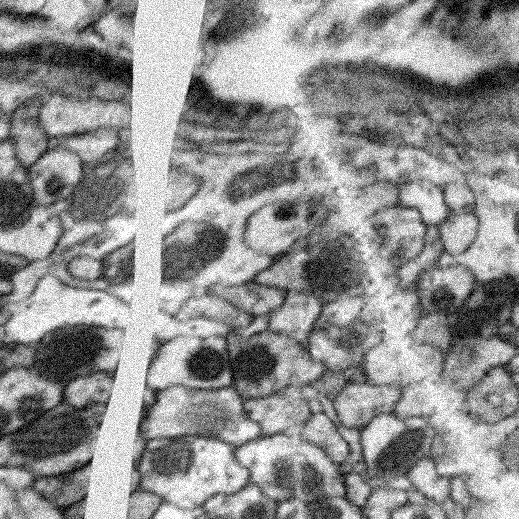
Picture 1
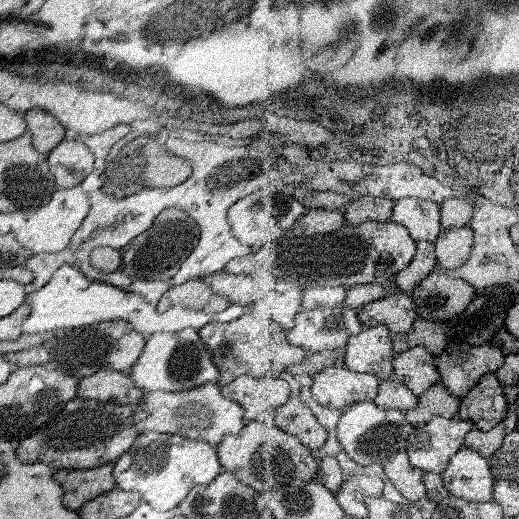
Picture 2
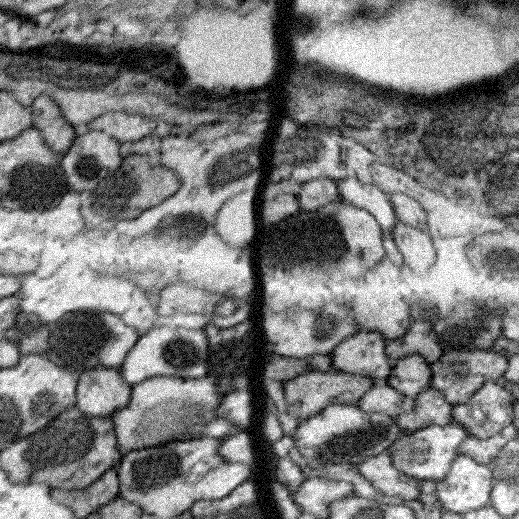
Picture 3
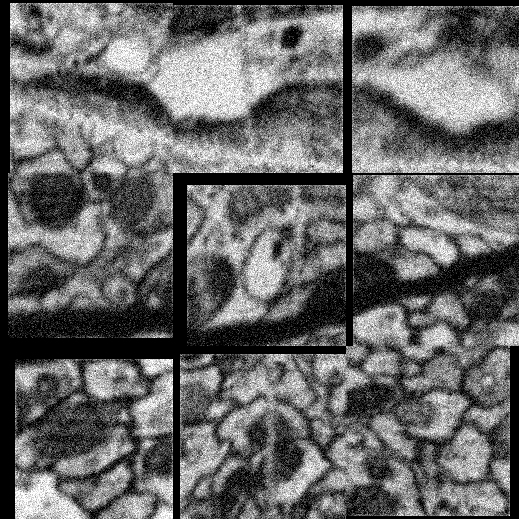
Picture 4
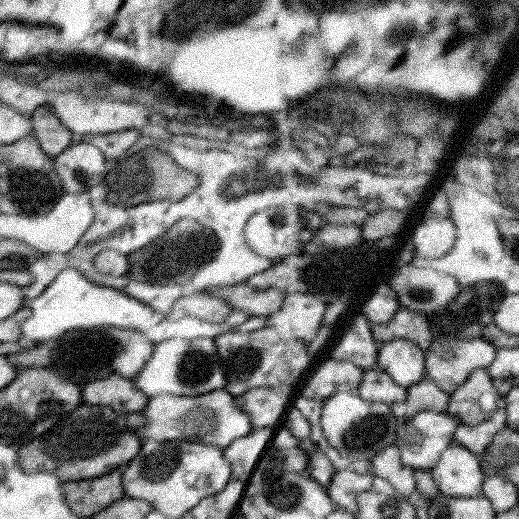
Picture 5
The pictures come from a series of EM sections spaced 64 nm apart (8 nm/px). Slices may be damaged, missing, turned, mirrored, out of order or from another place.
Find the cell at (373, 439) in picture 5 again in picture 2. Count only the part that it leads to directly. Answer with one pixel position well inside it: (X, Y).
(368, 435)

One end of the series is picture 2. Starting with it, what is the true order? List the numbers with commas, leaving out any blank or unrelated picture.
2, 5, 1, 4, 3

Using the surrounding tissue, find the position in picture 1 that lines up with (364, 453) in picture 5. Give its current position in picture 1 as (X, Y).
(401, 468)

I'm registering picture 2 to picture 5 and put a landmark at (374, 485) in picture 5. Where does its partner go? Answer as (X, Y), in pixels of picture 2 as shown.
(382, 490)

